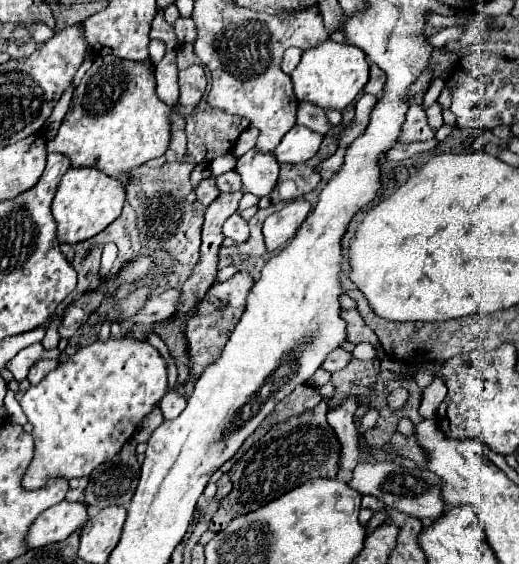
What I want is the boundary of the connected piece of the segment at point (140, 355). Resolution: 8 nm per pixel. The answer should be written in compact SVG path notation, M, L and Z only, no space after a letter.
M110 336L106 342L96 340L80 348L76 354L68 356L66 362L62 362L56 370L52 370L40 384L30 386L30 390L20 398L20 406L28 422L34 426L32 430L34 458L26 468L26 474L22 476L22 488L38 490L46 486L48 480L54 478L72 480L88 476L94 468L98 468L102 462L110 460L114 454L122 450L124 442L132 438L142 418L148 416L158 406L166 390L168 390L166 360L146 340L136 340L130 336L122 338Z

